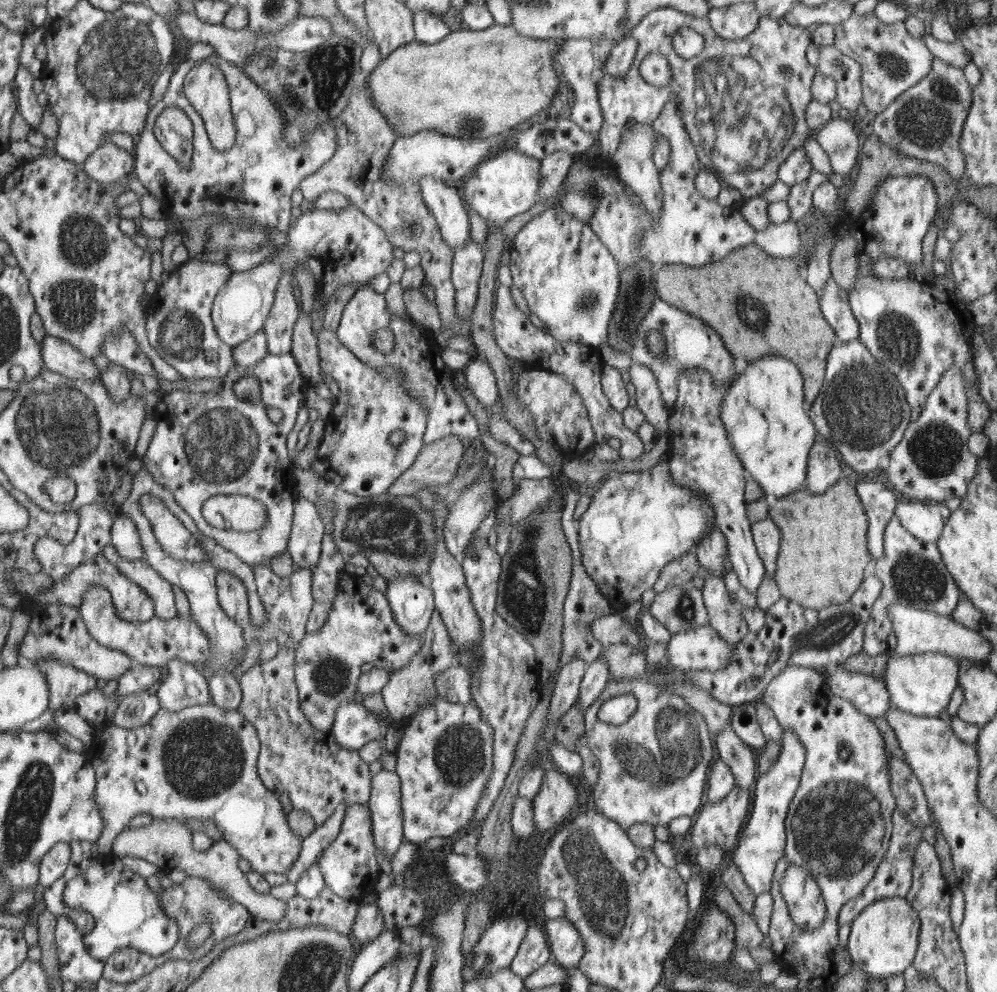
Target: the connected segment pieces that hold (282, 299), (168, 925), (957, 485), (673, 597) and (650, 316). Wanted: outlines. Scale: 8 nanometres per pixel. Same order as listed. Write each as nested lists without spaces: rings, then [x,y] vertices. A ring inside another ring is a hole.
[[[292,275],[282,277],[269,319],[262,328],[269,354],[288,354],[294,346],[295,325],[301,314],[294,298],[294,282]]]
[[[101,855],[86,871],[69,880],[64,890],[64,902],[72,910],[88,910],[94,917],[94,929],[83,935],[87,951],[97,961],[105,961],[115,951],[134,947],[154,957],[176,946],[182,936],[176,918],[170,918],[161,904],[161,890],[153,892],[146,879],[131,871],[119,857]]]
[[[958,365],[943,373],[939,384],[932,389],[926,399],[924,410],[916,420],[910,422],[901,441],[892,449],[888,462],[887,484],[899,494],[906,494],[918,501],[941,502],[943,500],[962,497],[972,482],[972,476],[978,472],[978,457],[970,452],[968,438],[972,427],[968,425],[968,397],[966,397],[967,382],[963,370]]]
[[[681,584],[657,593],[646,609],[672,635],[709,624],[702,590],[693,584]]]
[[[658,298],[652,304],[651,310],[646,314],[644,321],[640,322],[638,330],[636,330],[630,357],[633,361],[650,368],[658,382],[660,393],[662,393],[662,404],[668,411],[672,410],[672,406],[677,402],[677,385],[683,368],[706,368],[711,373],[711,376],[715,378],[716,386],[727,384],[731,378],[736,377],[735,360],[723,343],[719,333],[706,321],[702,321],[699,317],[694,317],[690,313],[675,308],[674,305],[670,305]],[[650,330],[660,330],[662,332],[664,342],[666,342],[664,357],[657,358],[654,353],[648,350],[646,338],[648,338]]]

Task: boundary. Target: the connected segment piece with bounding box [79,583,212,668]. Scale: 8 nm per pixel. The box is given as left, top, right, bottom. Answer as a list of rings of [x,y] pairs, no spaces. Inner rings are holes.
[[[98,583],[90,585],[82,596],[79,613],[86,622],[88,632],[100,645],[127,654],[138,666],[148,665],[161,668],[173,659],[180,659],[200,667],[211,659],[211,640],[193,618],[184,619],[184,617],[176,616],[176,618],[166,620],[155,617],[141,624],[122,620],[116,615],[111,592],[104,585]]]

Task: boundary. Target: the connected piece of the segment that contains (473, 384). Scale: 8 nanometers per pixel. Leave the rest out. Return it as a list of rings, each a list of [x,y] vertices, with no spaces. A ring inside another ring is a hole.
[[[484,357],[472,359],[463,371],[468,390],[478,398],[484,408],[492,408],[498,403],[496,376]]]

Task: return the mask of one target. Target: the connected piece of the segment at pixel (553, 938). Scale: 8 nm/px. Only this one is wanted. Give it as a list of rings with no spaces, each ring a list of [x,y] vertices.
[[[566,915],[547,919],[544,928],[548,933],[552,956],[556,962],[565,970],[576,969],[578,962],[586,954],[586,943],[578,929],[572,925],[572,921]]]

